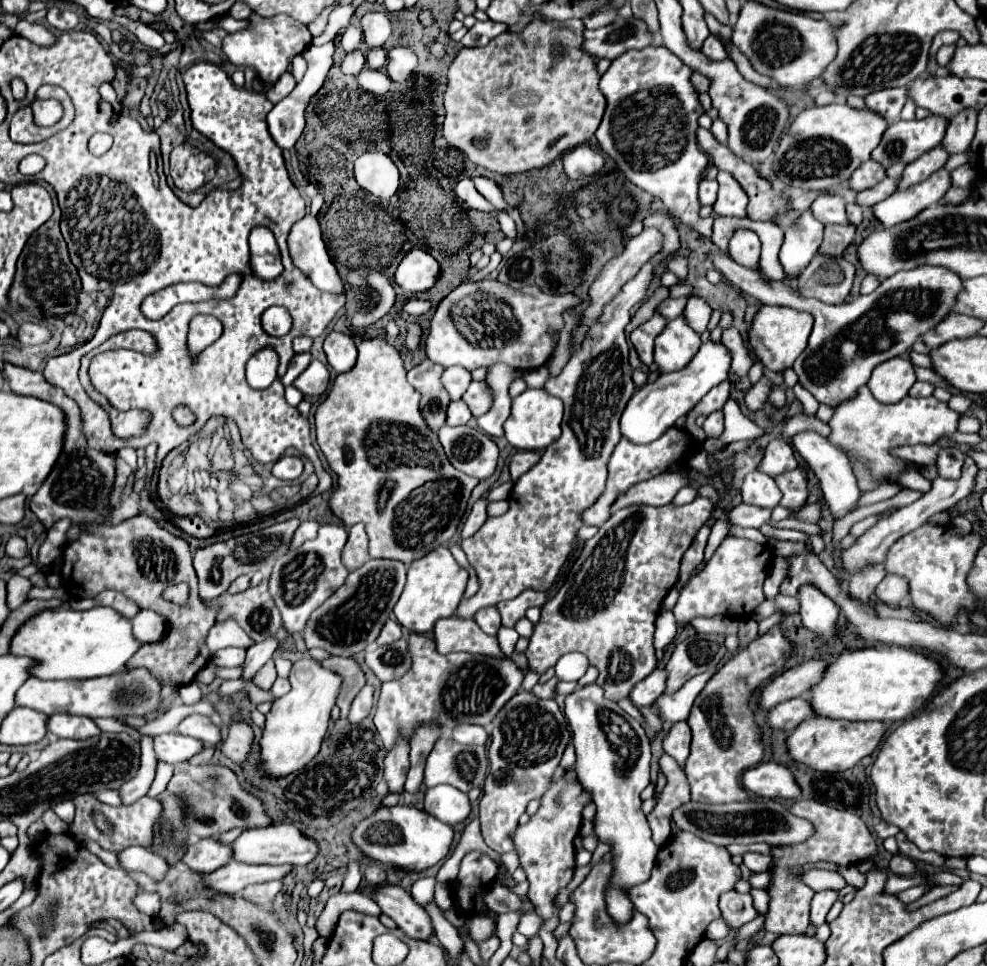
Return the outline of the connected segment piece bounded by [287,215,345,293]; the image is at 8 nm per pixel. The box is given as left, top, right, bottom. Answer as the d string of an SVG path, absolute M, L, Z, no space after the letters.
M305 215L299 219L289 233L289 253L293 263L309 275L315 287L331 293L343 293L341 277L327 255L327 247L321 237L321 227L317 217Z

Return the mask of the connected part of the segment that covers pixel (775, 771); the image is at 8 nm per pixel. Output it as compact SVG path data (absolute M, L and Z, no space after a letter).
M775 761L759 763L747 769L743 773L743 785L749 793L767 799L795 799L801 795L793 773Z

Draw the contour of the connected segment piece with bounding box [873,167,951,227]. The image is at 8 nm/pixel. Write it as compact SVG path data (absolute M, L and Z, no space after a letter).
M943 167L923 183L913 185L905 191L895 191L893 195L889 195L889 199L877 203L873 207L873 213L885 227L895 227L897 223L909 221L923 209L935 205L949 191L949 187L949 171Z

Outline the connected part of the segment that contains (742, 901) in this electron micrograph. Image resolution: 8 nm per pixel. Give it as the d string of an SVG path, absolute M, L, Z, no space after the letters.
M727 891L719 899L719 907L721 907L721 919L727 923L731 931L737 931L741 925L757 917L757 911L753 909L751 897L747 893Z

